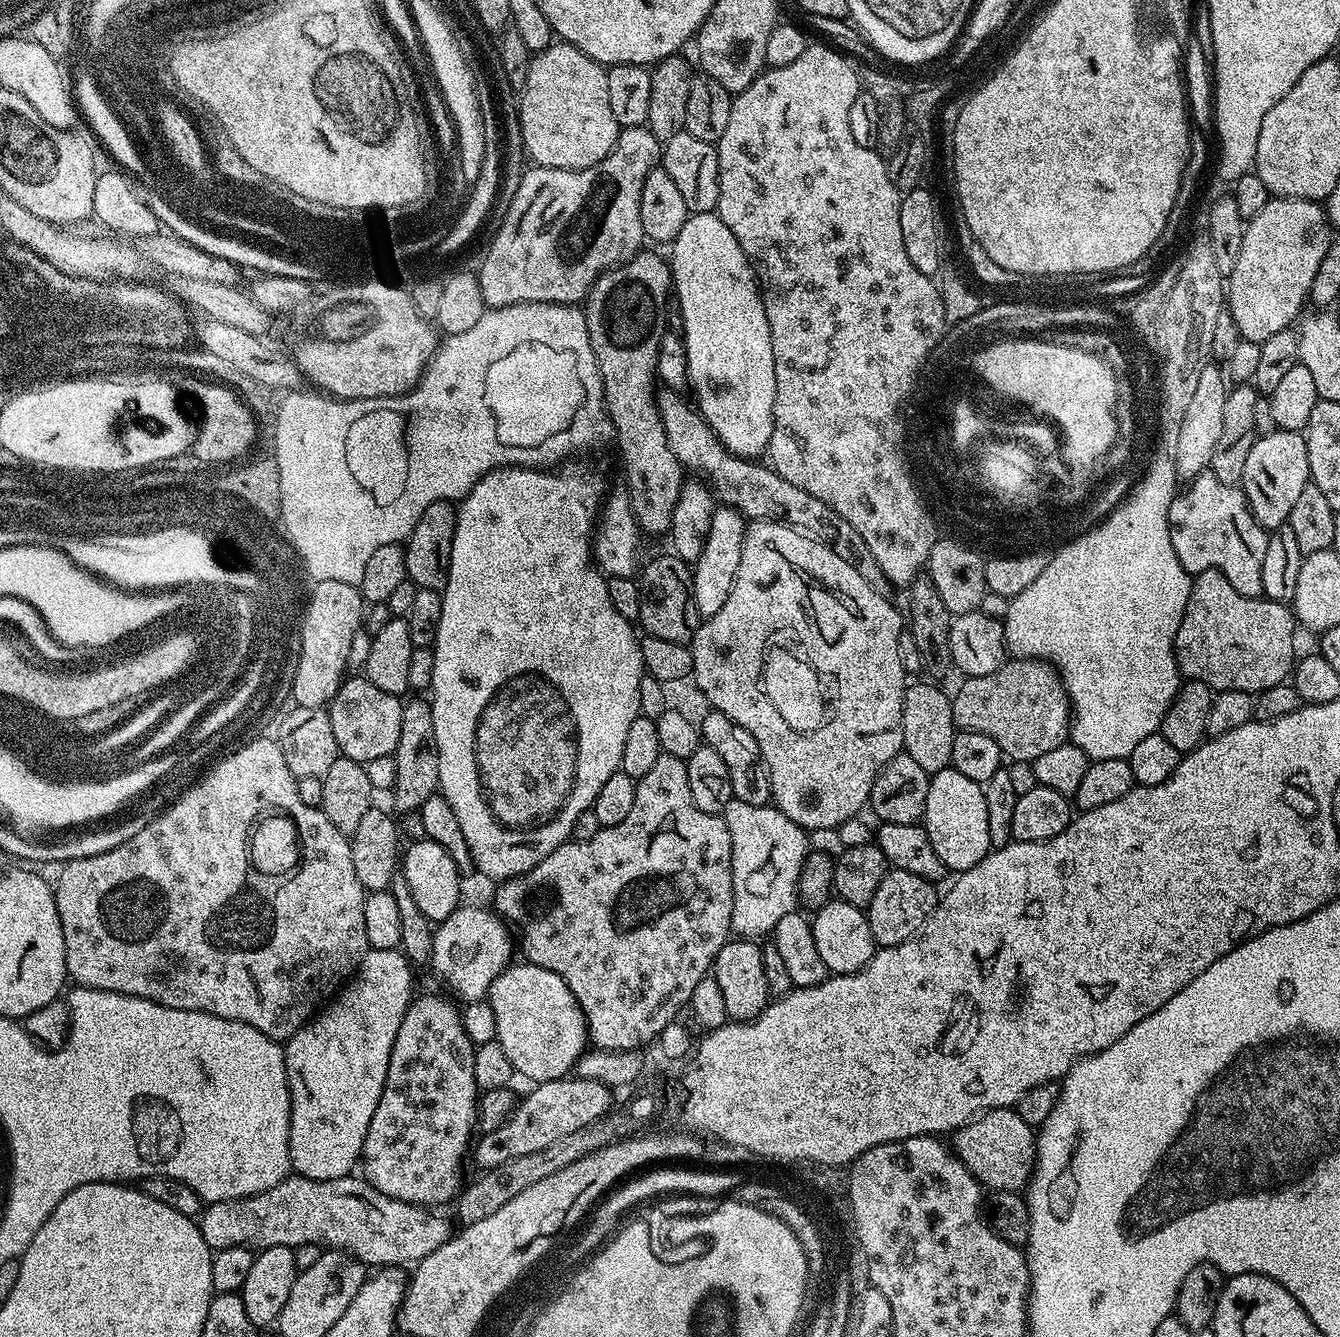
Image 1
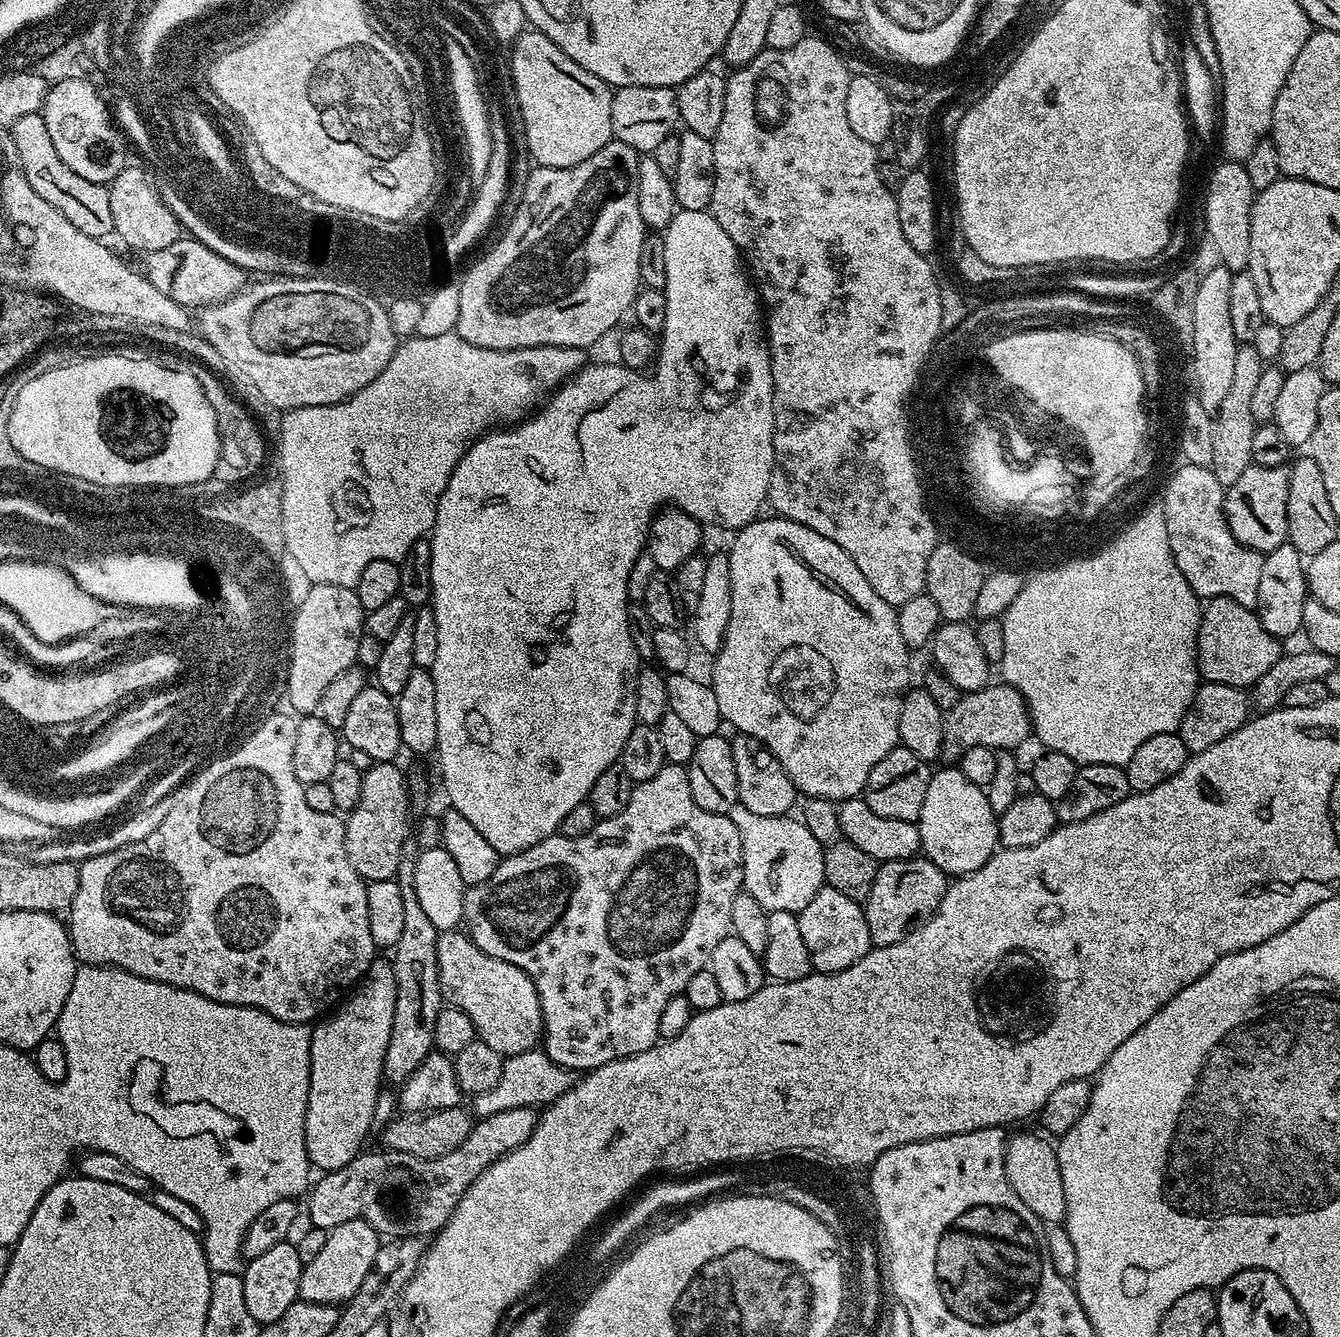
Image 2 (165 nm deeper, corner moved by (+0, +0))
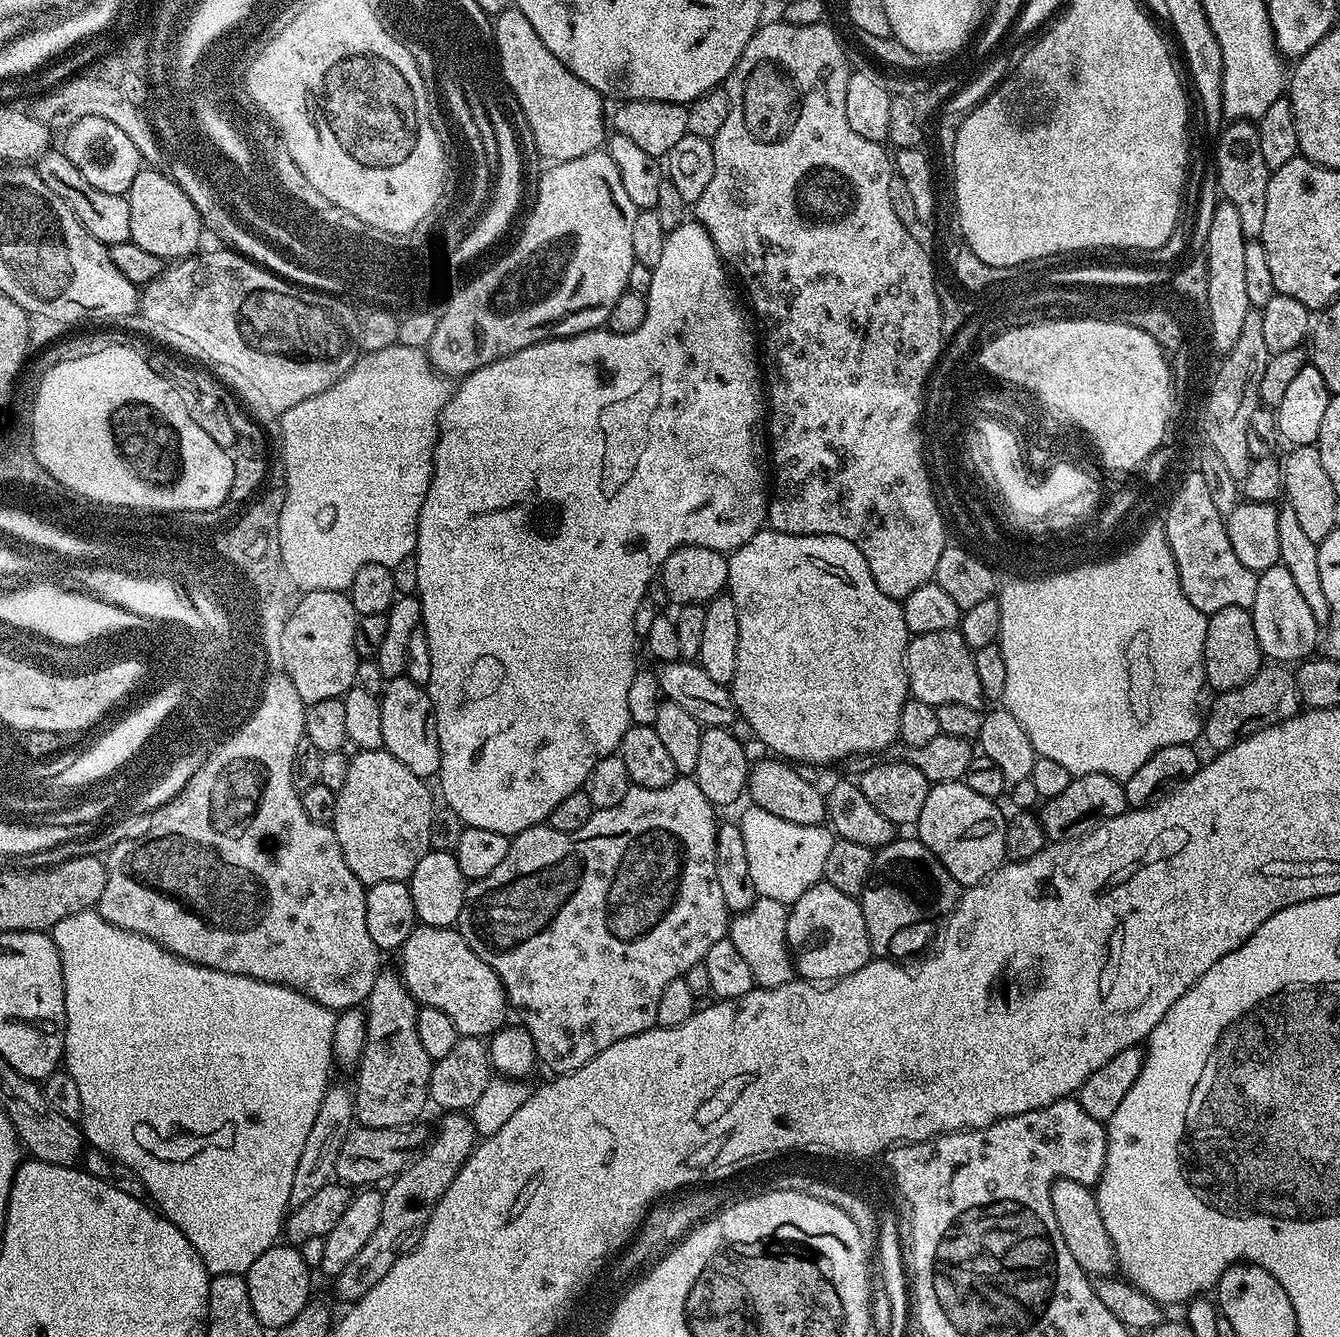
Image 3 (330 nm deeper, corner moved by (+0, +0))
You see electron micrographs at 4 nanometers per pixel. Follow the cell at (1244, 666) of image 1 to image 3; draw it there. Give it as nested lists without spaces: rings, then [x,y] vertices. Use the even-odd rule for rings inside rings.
[[[1230,606],[1208,616],[1206,646],[1204,647],[1204,678],[1209,689],[1216,688],[1217,693],[1229,692],[1232,688],[1250,682],[1262,667],[1262,653],[1258,638],[1255,636],[1255,624],[1249,609]]]

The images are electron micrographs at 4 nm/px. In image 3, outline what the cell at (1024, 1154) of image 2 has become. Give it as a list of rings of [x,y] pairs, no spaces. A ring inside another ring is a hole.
[[[1053,1180],[1052,1205],[1054,1218],[1058,1218],[1058,1230],[1062,1230],[1062,1238],[1066,1238],[1066,1246],[1070,1254],[1074,1254],[1074,1262],[1078,1262],[1078,1266],[1082,1266],[1082,1270],[1091,1277],[1111,1277],[1118,1268],[1116,1251],[1110,1242],[1110,1234],[1106,1234],[1106,1226],[1102,1226],[1095,1191],[1077,1180]]]

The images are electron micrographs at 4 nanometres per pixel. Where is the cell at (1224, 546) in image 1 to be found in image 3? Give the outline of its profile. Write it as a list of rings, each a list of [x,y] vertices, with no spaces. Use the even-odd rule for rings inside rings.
[[[1192,470],[1183,477],[1181,490],[1174,493],[1173,500],[1166,505],[1166,512],[1162,527],[1178,566],[1182,594],[1190,598],[1190,606],[1198,606],[1205,614],[1230,606],[1250,610],[1258,589],[1257,573],[1238,562],[1238,554],[1234,554],[1234,546],[1230,546],[1225,517],[1218,514],[1206,478],[1202,478],[1199,470]]]

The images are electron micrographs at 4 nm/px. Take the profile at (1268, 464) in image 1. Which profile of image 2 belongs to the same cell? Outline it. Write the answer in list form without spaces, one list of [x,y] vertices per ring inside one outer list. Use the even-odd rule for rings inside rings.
[[[1252,463],[1242,470],[1238,482],[1227,485],[1224,494],[1226,522],[1242,546],[1267,554],[1285,544],[1288,538],[1286,498],[1289,490],[1288,468],[1284,464],[1262,466]]]

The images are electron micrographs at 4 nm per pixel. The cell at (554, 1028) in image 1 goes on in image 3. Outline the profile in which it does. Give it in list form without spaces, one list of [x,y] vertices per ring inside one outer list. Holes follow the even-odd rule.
[[[416,927],[410,938],[406,938],[406,942],[398,950],[398,956],[400,956],[400,965],[398,965],[400,977],[404,979],[404,984],[415,998],[417,1005],[442,1010],[442,1014],[446,1014],[450,1022],[454,1022],[461,1036],[488,1038],[499,1028],[505,1027],[504,1015],[510,1012],[510,1005],[502,982],[494,969],[486,962],[482,962],[482,958],[478,958],[474,950],[470,950],[466,938],[455,927]]]

